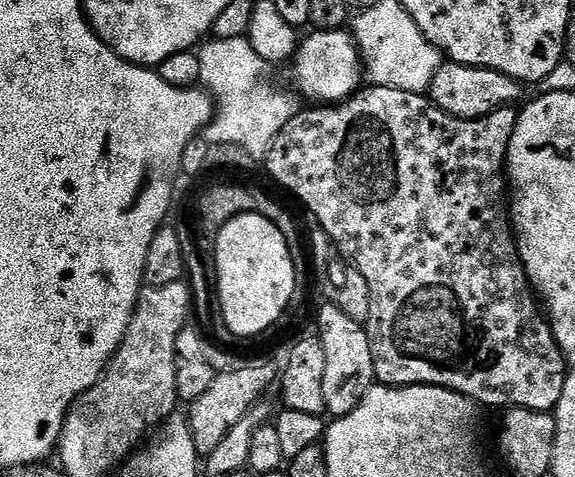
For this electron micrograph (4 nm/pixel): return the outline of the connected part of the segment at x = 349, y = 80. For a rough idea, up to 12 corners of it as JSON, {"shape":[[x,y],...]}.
{"shape":[[314,30],[291,60],[317,105],[345,102],[363,79],[352,36]]}

